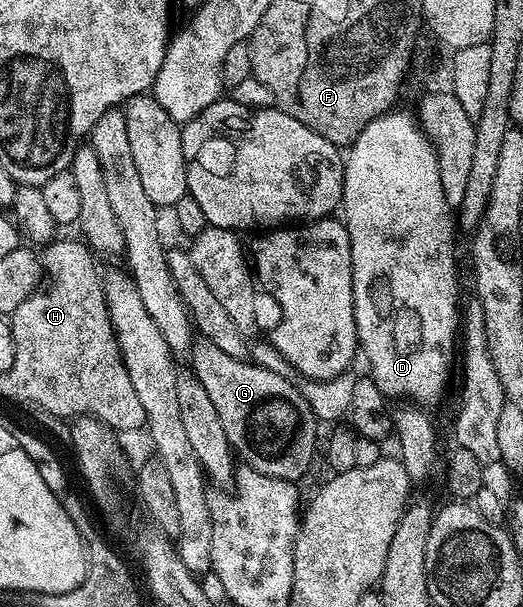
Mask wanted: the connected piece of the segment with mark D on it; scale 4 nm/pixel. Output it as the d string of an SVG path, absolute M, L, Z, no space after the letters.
M390 110L375 118L353 141L348 149L345 161L345 181L340 207L345 208L343 223L349 237L353 254L353 297L355 298L355 320L357 342L362 353L369 355L369 368L373 381L390 398L408 398L422 406L437 404L445 396L445 387L449 384L449 375L453 372L453 355L459 352L459 308L457 312L457 292L459 293L459 273L457 271L457 253L453 244L455 236L455 212L450 208L443 194L443 182L439 176L437 150L432 140L425 135L418 117L409 112Z

